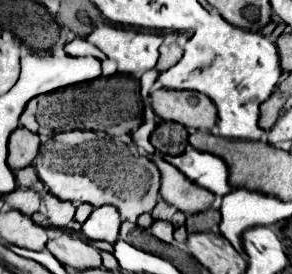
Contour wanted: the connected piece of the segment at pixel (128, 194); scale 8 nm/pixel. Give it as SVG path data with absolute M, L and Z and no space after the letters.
M89 130L63 132L61 140L61 146L71 148L47 152L43 148L35 158L37 176L53 196L73 204L89 202L95 208L111 204L123 218L131 222L135 222L139 214L153 210L159 196L159 170L137 148L119 148L113 142L103 140L97 132Z

